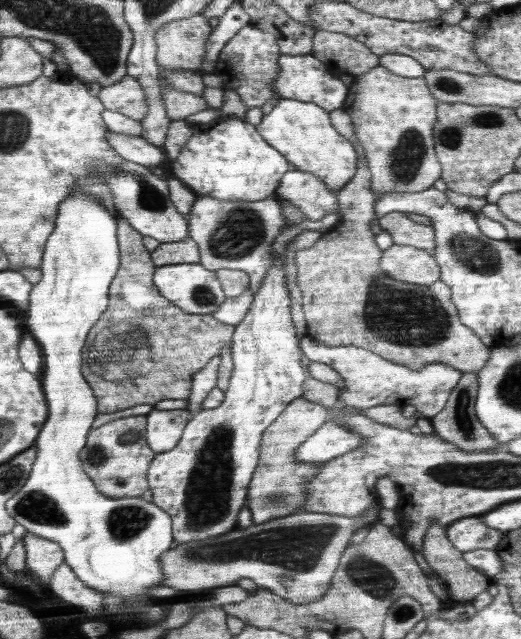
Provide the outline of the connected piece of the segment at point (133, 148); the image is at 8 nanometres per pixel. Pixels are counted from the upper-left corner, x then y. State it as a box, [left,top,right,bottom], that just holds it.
[106,130,166,167]

